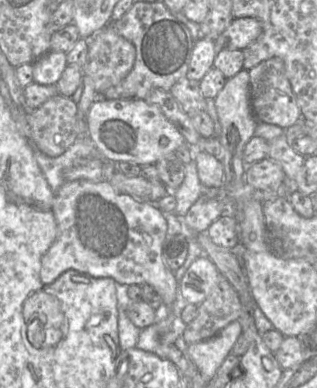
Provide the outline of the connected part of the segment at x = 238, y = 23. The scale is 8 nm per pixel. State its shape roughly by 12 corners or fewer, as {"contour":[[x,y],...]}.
{"contour":[[234,18],[215,41],[218,49],[244,50],[262,25]]}

